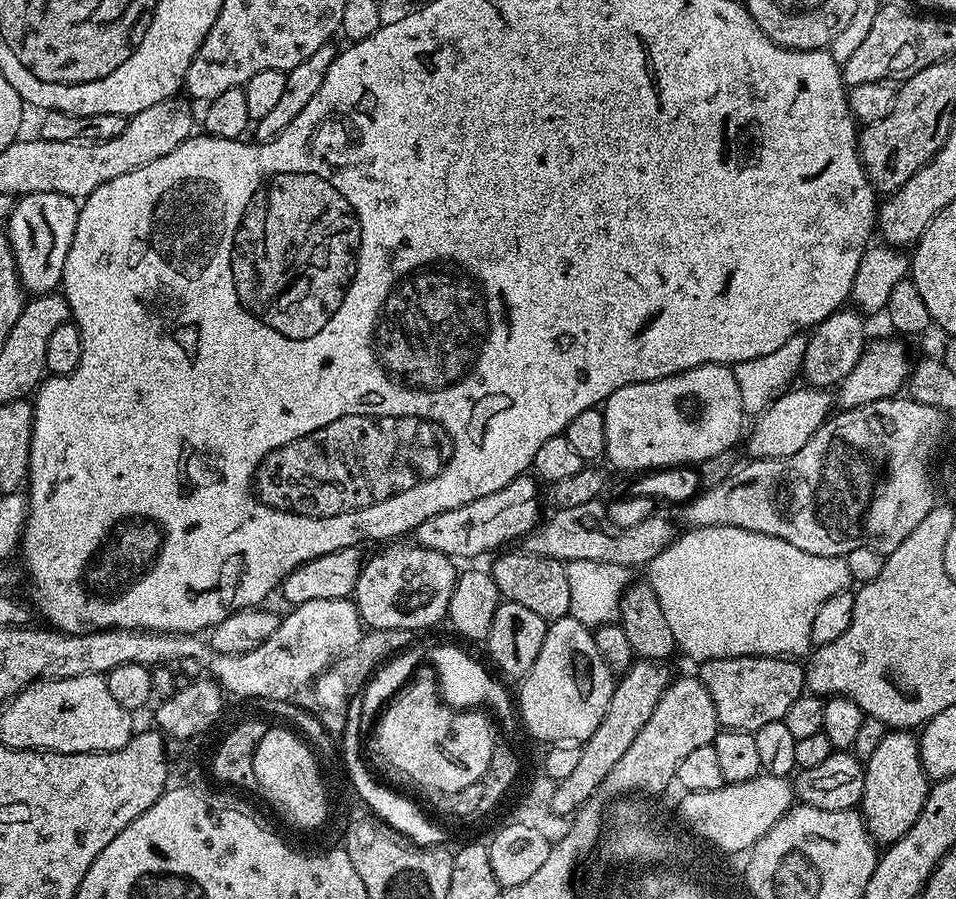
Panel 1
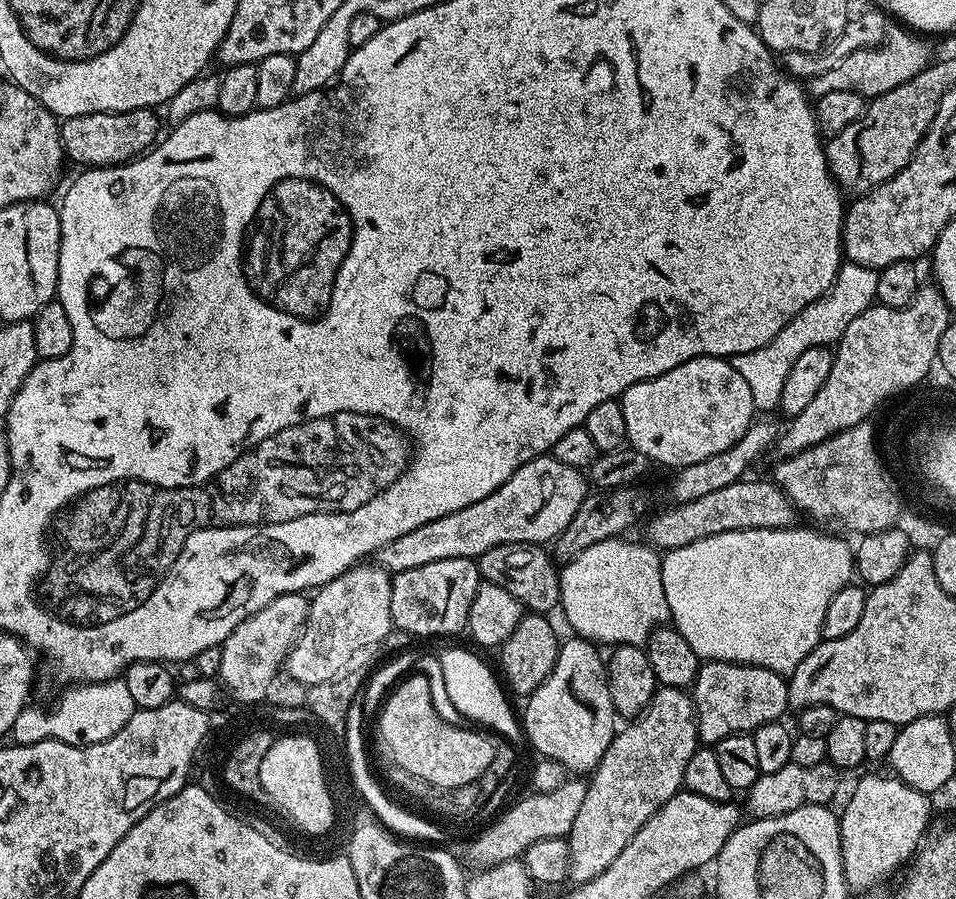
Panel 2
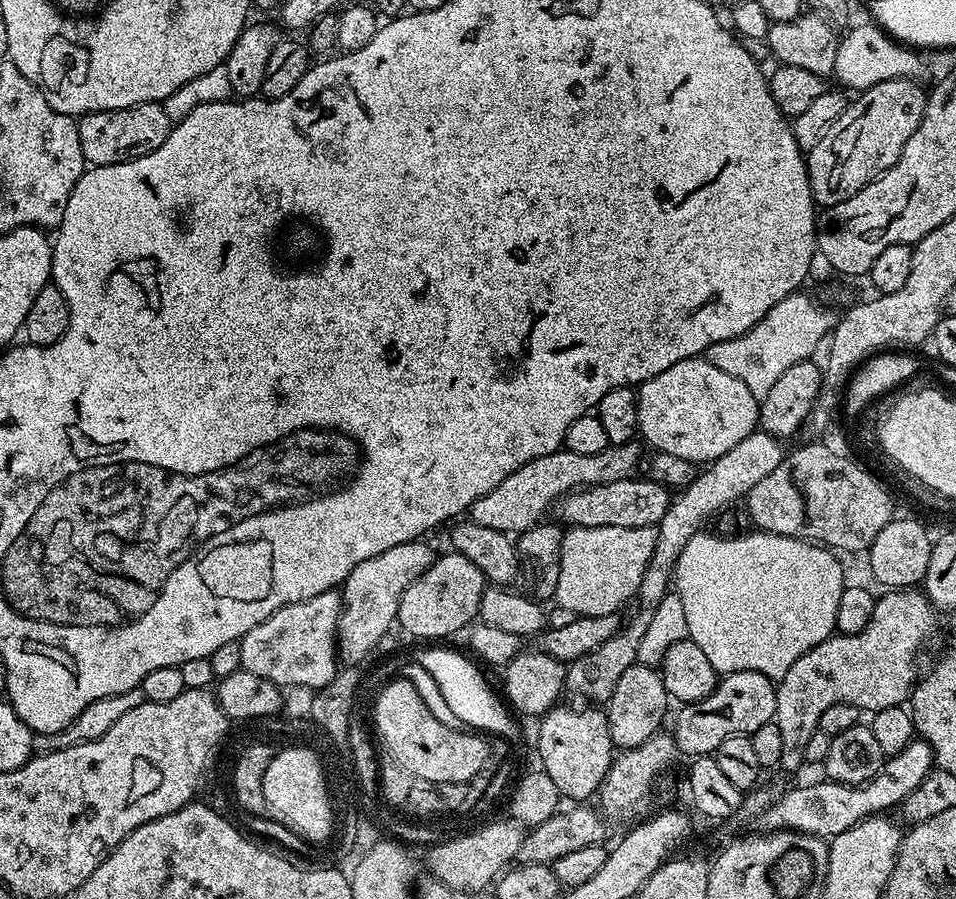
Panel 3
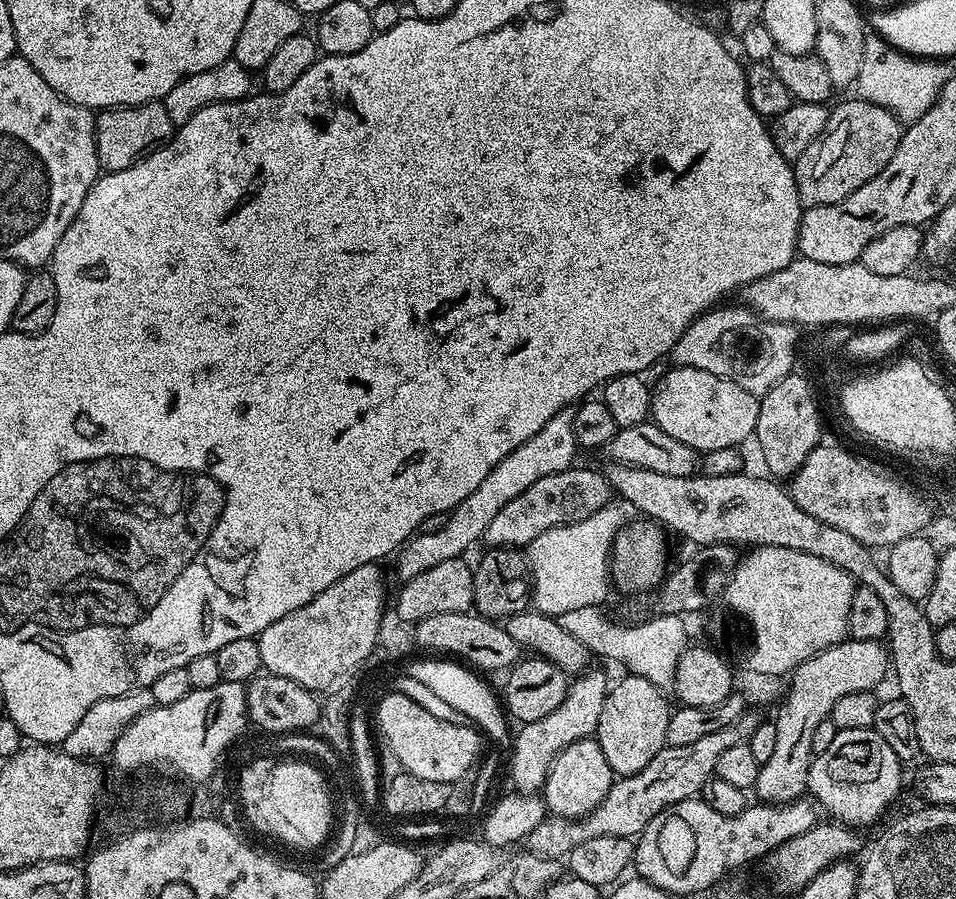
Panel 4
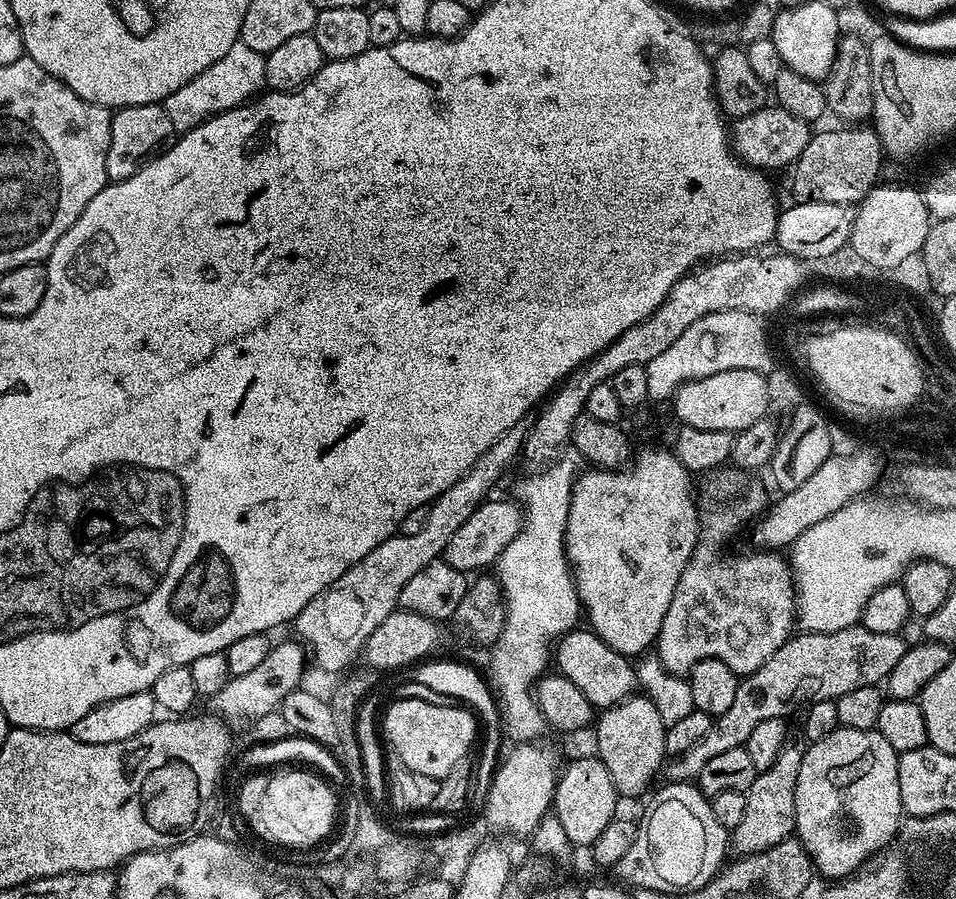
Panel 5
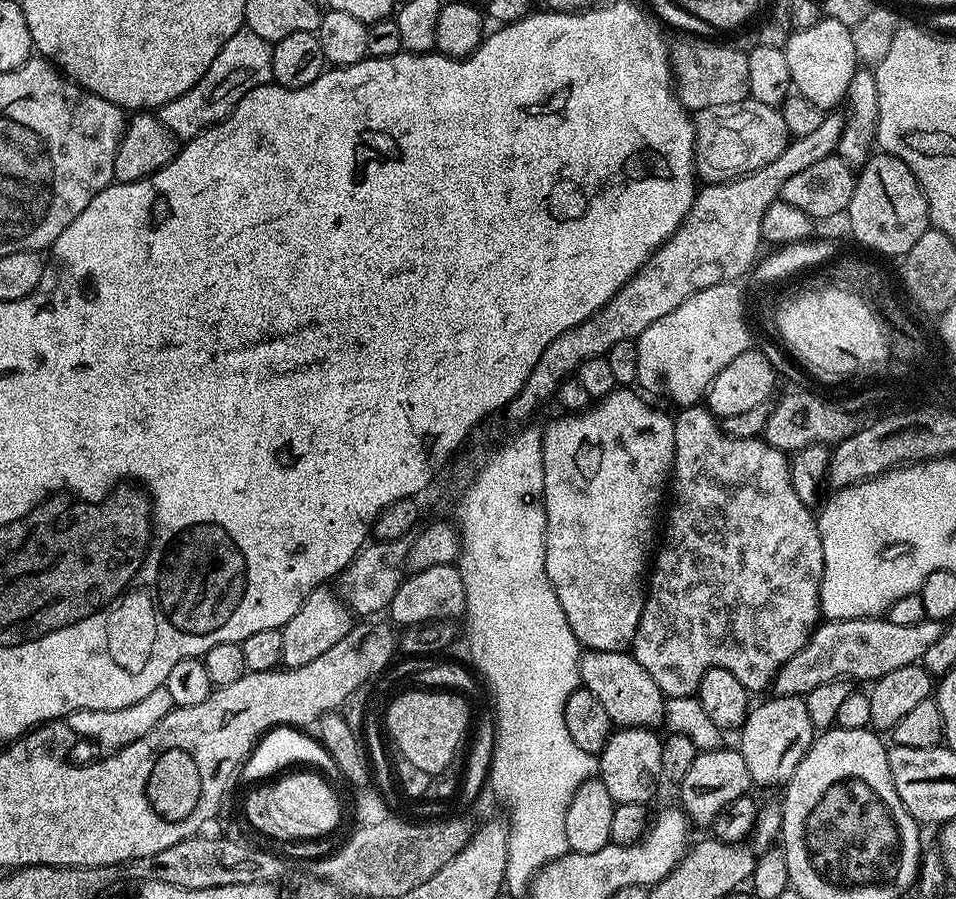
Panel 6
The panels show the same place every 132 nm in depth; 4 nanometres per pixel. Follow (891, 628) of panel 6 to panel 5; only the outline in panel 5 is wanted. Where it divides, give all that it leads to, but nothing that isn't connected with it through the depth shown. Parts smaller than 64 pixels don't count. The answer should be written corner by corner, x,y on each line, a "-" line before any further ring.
860,624
834,632
797,633
758,671
740,680
730,710
713,719
712,728
699,744
690,746
686,754
671,757
663,765
663,779
674,784
695,781
710,758
726,750
745,747
758,722
766,722
766,718
784,720
802,704
806,706
824,700
834,702
847,691
881,683
905,654
908,644
901,638
899,633
878,634

